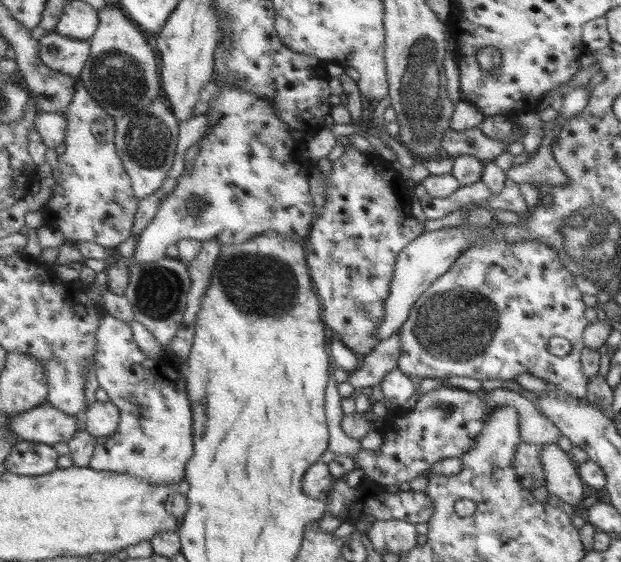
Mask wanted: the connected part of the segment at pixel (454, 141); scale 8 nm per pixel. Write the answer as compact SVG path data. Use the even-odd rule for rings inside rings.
M477 127L467 130L449 129L445 134L444 153L453 157L474 156L482 162L492 161L498 154L505 152L507 143L487 138Z

